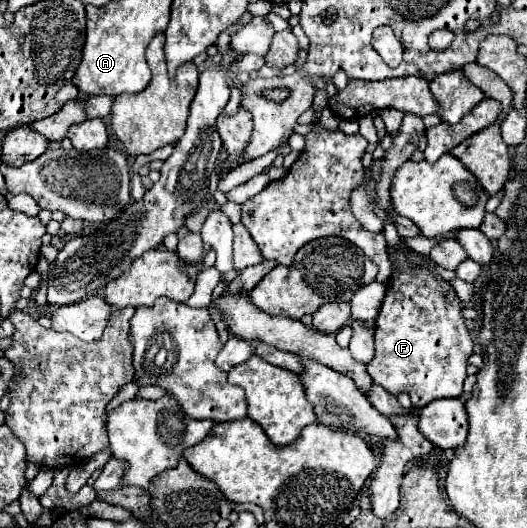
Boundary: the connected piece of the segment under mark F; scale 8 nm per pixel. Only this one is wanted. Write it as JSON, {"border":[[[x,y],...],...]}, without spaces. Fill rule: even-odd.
{"border":[[[401,237],[399,247],[389,247],[395,267],[383,305],[375,319],[375,357],[367,371],[377,385],[391,395],[407,393],[413,407],[421,409],[439,397],[463,395],[467,359],[473,353],[473,339],[463,319],[463,303],[449,281],[435,273],[435,267],[417,265],[409,259],[411,249]]]}

